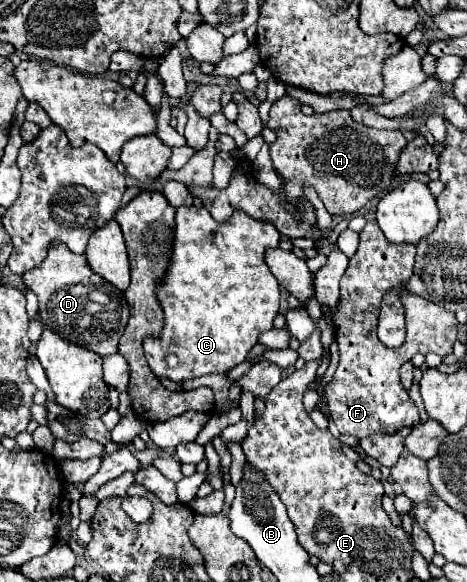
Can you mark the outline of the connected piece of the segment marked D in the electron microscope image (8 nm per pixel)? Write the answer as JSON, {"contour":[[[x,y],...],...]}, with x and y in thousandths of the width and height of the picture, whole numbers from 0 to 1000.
{"contour":[[[113,416],[92,454],[49,471],[49,488],[84,512],[84,546],[92,564],[113,567],[135,584],[182,595],[212,612],[251,605],[251,588],[276,546],[276,526],[263,502],[199,471],[173,436],[156,436],[135,416]]]}

